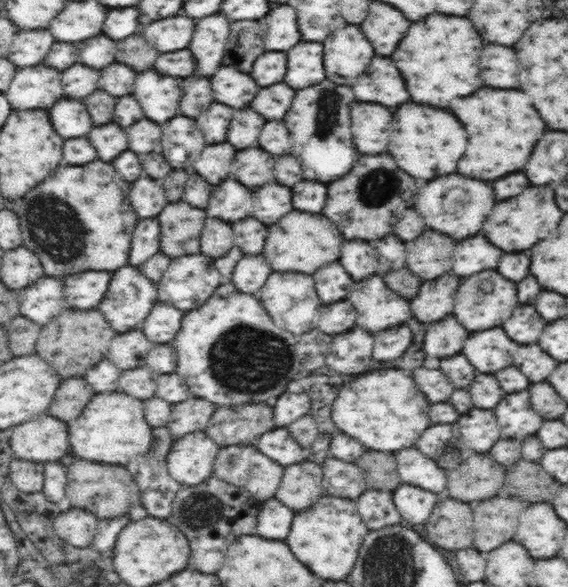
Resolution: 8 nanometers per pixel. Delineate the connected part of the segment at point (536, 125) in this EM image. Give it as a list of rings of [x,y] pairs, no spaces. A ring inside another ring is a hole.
[[[479,88],[475,94],[451,102],[449,108],[463,122],[469,134],[469,148],[465,156],[459,160],[457,172],[471,178],[495,180],[505,174],[511,174],[517,166],[525,166],[537,140],[543,138],[547,130],[547,124],[531,106],[527,94],[521,90]],[[487,126],[497,126],[497,128],[489,128],[491,132],[497,130],[497,134],[487,134]]]

